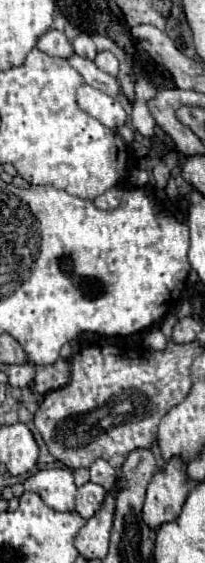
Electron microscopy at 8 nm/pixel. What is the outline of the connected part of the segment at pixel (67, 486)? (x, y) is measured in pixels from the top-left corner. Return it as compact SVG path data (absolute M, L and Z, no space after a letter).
M70 469L38 471L24 481L24 489L40 493L44 503L56 511L74 511L74 497L78 487Z

